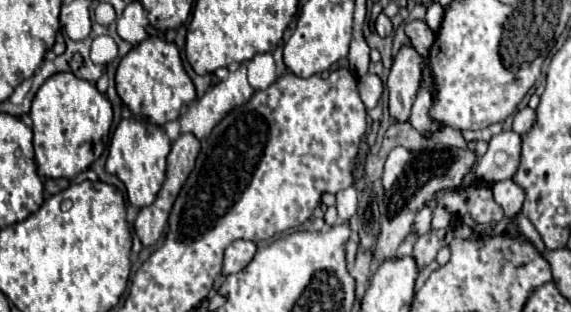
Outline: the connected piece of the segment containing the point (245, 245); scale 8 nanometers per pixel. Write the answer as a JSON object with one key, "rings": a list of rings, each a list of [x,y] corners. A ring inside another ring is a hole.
{"rings":[[[239,239],[233,241],[227,249],[225,249],[225,261],[223,261],[223,273],[231,275],[237,273],[241,269],[245,269],[249,265],[249,261],[253,259],[253,255],[257,253],[257,245],[253,241],[247,239]]]}

